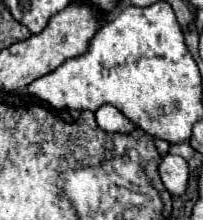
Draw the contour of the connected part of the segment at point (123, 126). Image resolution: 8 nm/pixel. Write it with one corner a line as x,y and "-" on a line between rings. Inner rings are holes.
104,104
96,110
96,122
104,132
122,132
128,134
132,132
136,126
120,112
116,110
112,104

